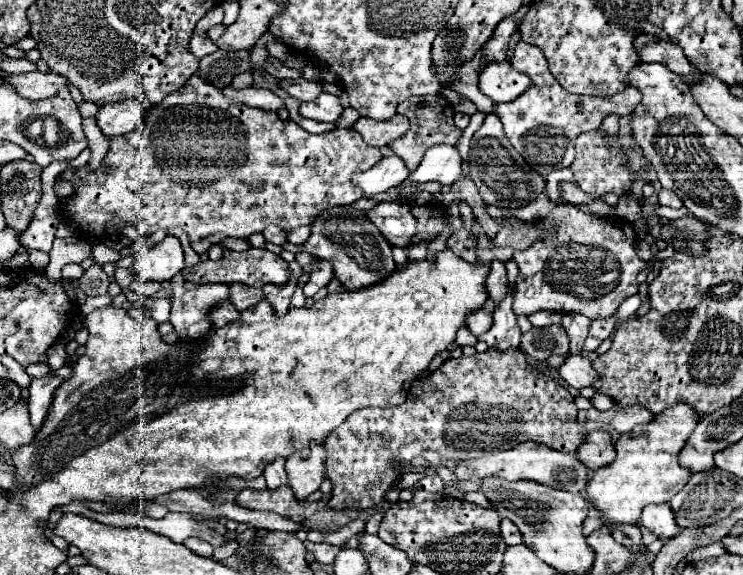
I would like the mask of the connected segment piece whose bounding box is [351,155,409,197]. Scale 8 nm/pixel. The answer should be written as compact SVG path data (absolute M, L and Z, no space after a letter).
M397 155L383 157L379 163L375 163L367 171L355 171L351 175L353 185L361 187L367 197L373 197L377 193L383 193L401 181L405 181L409 175L409 169L405 167L403 159Z

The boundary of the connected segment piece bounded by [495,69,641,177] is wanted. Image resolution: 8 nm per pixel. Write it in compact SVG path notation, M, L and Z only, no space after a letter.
M547 71L533 73L533 85L519 95L515 101L499 103L495 113L503 123L503 131L509 137L517 153L543 177L551 171L565 169L571 165L575 155L575 137L583 131L593 131L601 125L607 115L629 115L641 101L641 91L633 85L611 97L589 97L573 95L565 91L559 81Z

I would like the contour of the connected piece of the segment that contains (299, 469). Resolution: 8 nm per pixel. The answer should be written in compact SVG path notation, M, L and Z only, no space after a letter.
M309 443L309 457L303 459L299 453L291 455L287 459L287 475L289 475L289 487L293 489L295 497L303 501L307 495L315 493L319 485L325 479L325 461L327 451L321 443Z

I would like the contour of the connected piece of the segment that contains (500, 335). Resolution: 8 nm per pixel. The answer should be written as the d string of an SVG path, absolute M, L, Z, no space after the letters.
M507 291L507 297L495 307L493 327L483 337L479 337L489 347L499 351L507 351L509 347L519 347L519 339L521 339L517 317L511 311L511 301L513 301L513 293Z

